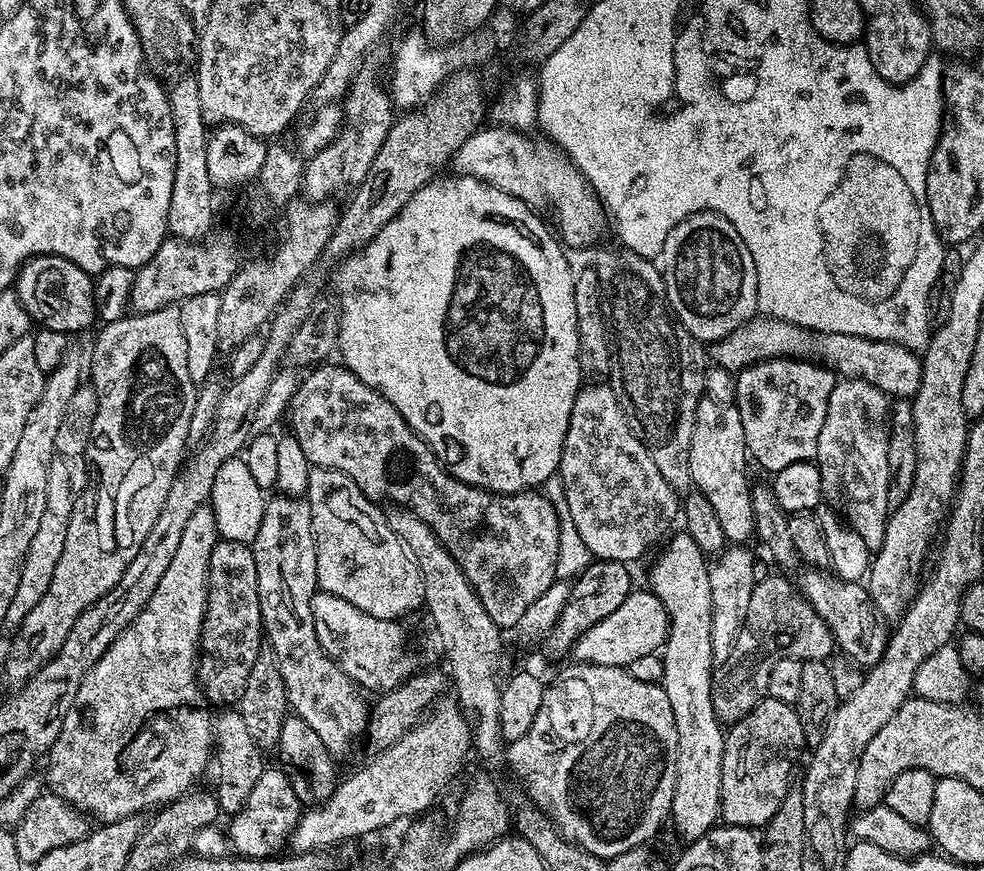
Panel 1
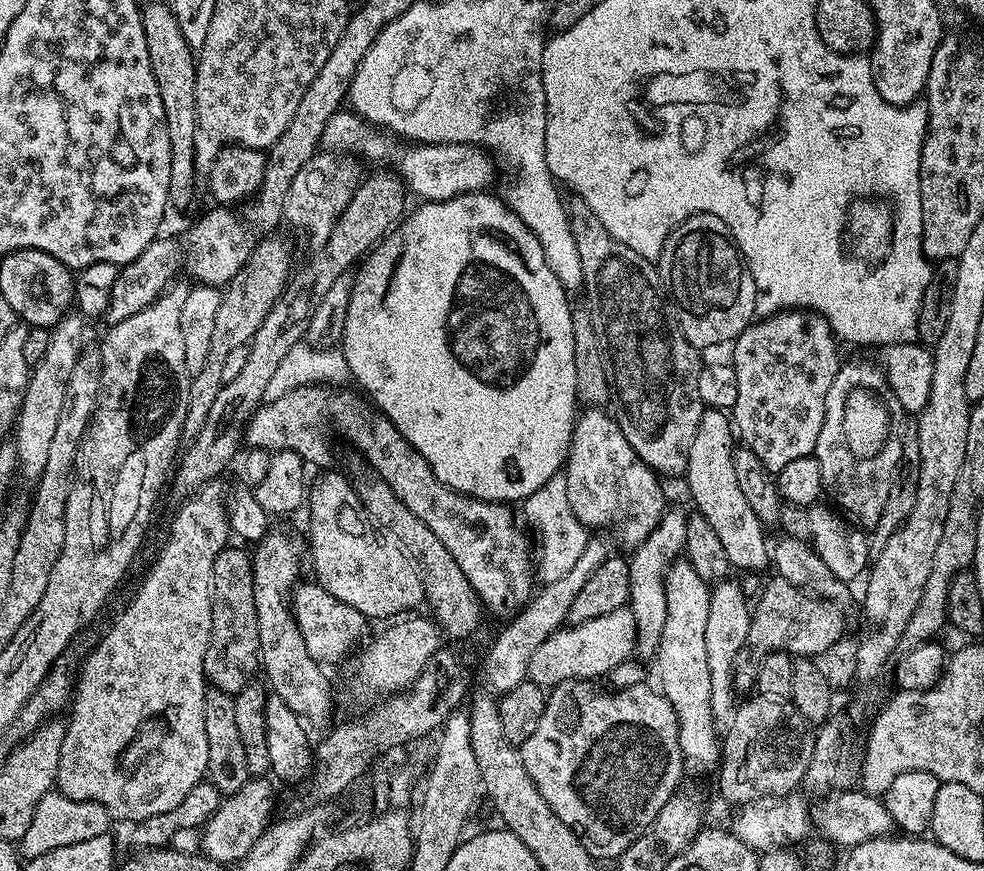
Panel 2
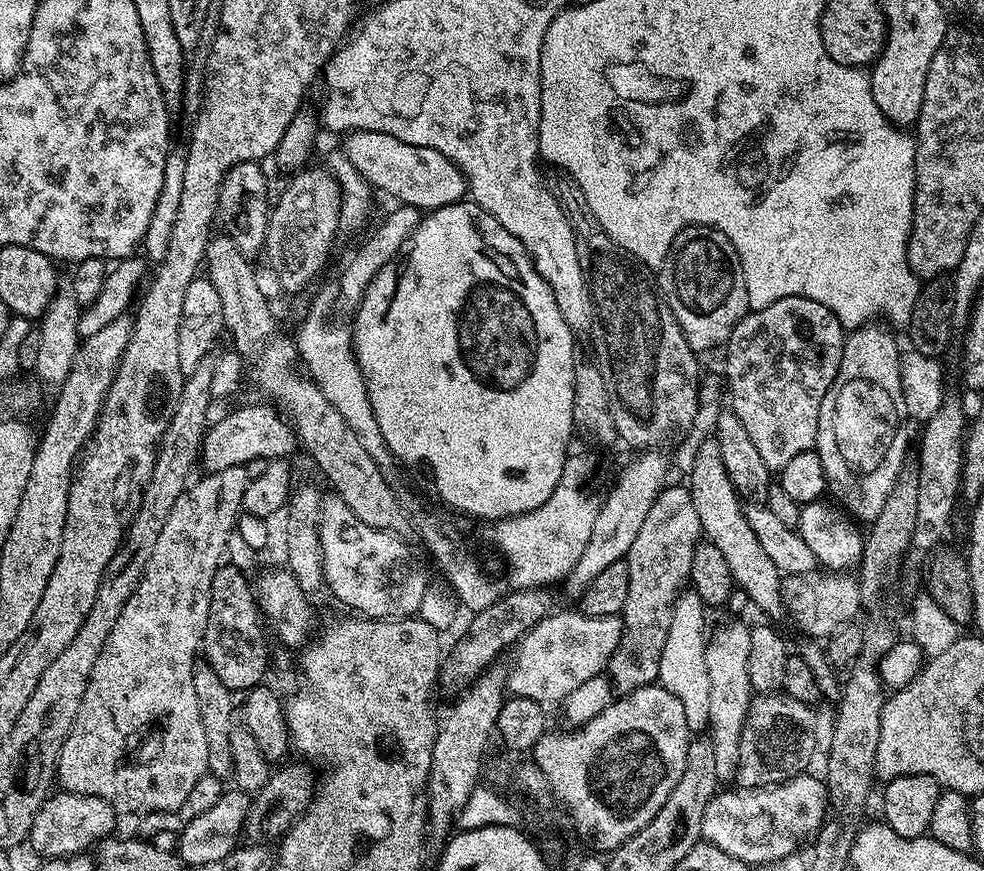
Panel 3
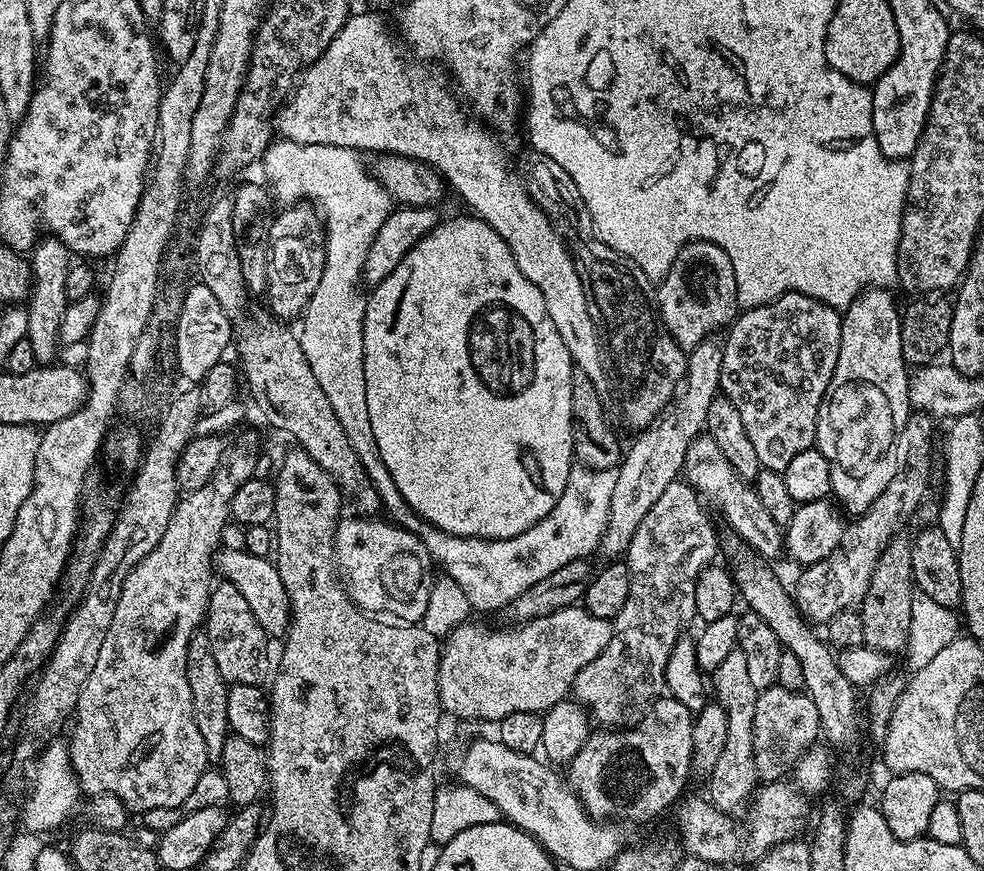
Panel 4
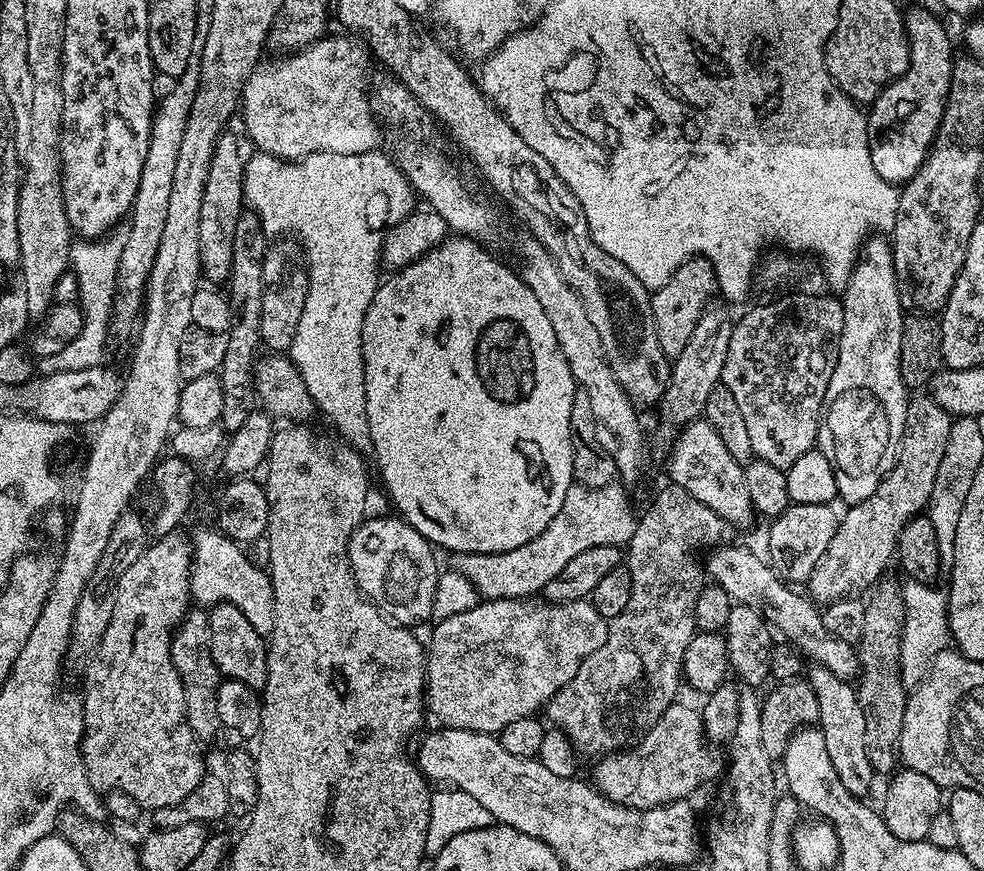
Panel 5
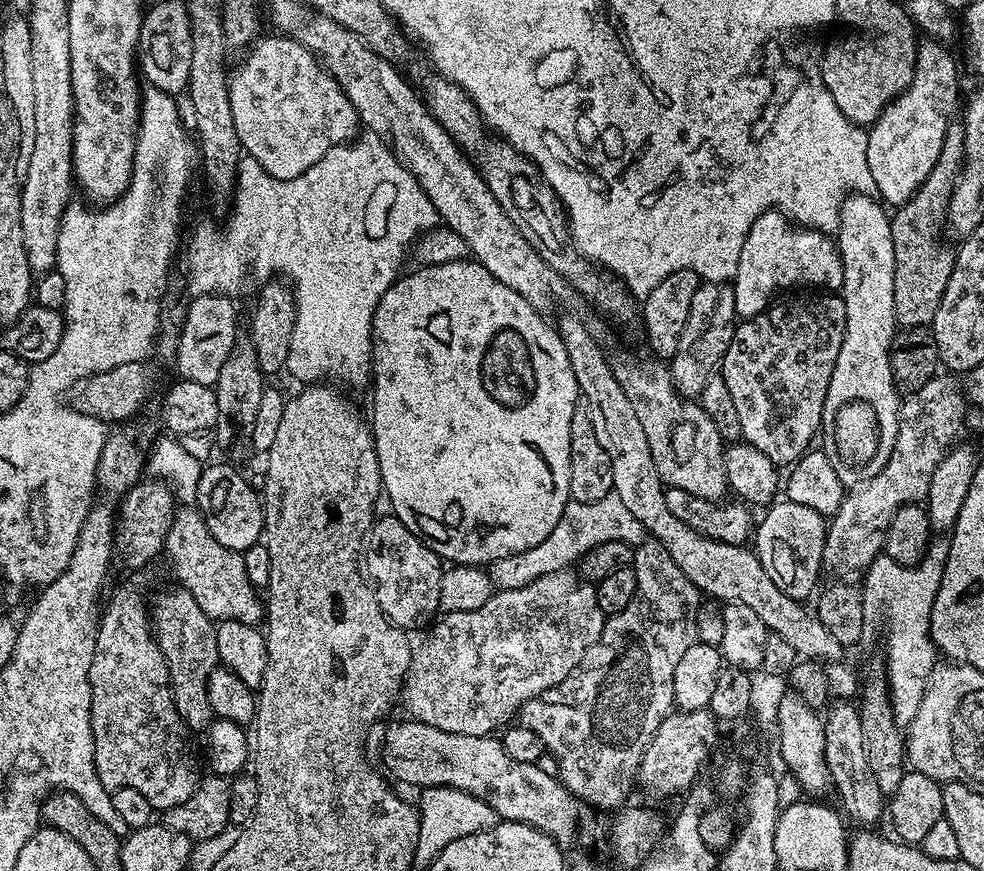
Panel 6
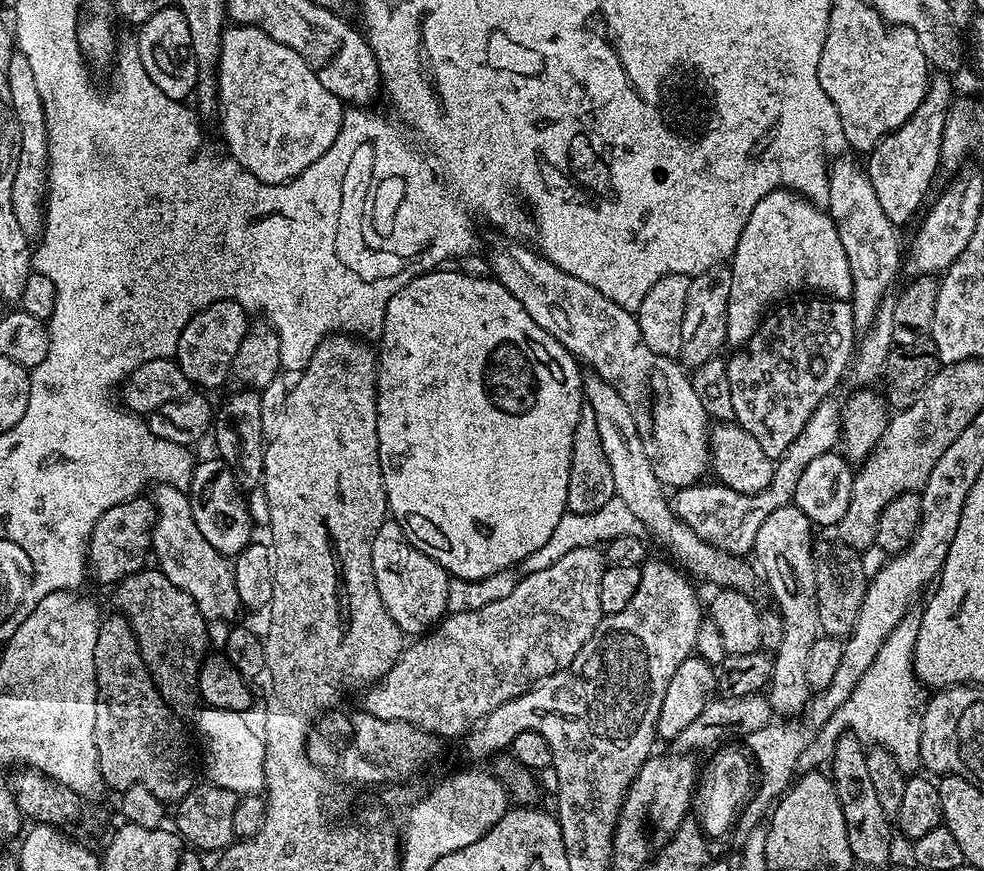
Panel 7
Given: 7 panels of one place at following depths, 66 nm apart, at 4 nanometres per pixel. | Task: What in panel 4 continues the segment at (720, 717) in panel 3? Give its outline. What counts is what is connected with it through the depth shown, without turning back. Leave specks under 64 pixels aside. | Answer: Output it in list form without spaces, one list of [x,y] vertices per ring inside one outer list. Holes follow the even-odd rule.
[[[735,650],[726,655],[722,664],[710,676],[710,688],[716,691],[715,699],[726,710],[726,742],[722,742],[722,754],[718,754],[718,766],[714,766],[712,773],[706,777],[708,784],[707,799],[712,805],[727,814],[734,813],[735,808],[740,808],[753,799],[753,793],[758,788],[756,763],[754,762],[754,710],[758,702],[758,689],[752,685],[750,674],[746,670],[746,654]]]

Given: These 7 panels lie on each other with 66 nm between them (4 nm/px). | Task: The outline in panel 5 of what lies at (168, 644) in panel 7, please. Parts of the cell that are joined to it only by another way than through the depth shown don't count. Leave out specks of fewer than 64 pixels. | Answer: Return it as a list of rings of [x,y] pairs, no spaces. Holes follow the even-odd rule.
[[[189,611],[180,621],[180,627],[175,629],[172,638],[172,661],[176,663],[176,669],[182,678],[186,698],[186,718],[190,722],[190,730],[194,730],[194,734],[199,736],[201,741],[208,742],[222,732],[216,697],[216,688],[220,685],[222,677],[211,650],[207,611]]]

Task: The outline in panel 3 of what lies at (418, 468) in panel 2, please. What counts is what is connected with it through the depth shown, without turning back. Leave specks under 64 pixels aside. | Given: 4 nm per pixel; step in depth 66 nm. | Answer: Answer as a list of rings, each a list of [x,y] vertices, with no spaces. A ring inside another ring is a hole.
[[[263,403],[236,408],[209,427],[202,445],[202,468],[204,464],[205,473],[226,470],[235,464],[245,466],[252,459],[269,461],[288,458],[292,451],[297,450],[296,431],[291,423],[271,403]]]

